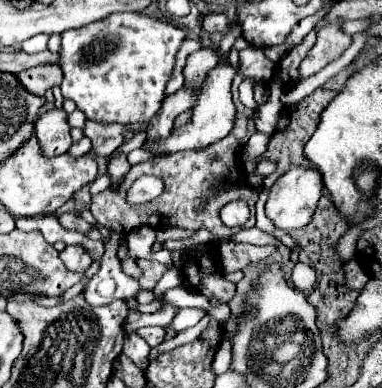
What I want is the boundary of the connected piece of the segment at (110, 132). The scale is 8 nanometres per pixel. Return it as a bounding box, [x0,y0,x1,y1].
[84,120,148,156]

